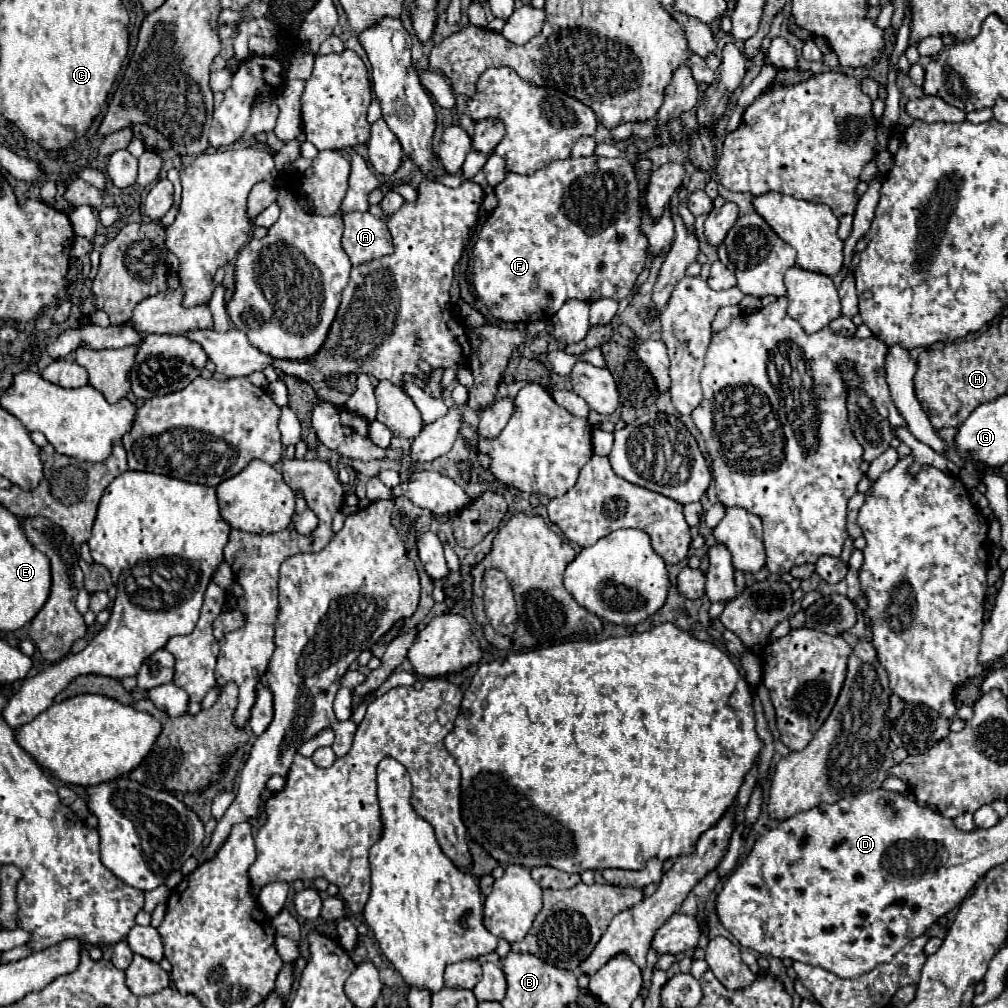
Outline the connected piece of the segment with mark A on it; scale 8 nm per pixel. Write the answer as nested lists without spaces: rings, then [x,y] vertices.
[[[368,211],[354,212],[353,216],[345,215],[342,247],[348,253],[352,265],[362,265],[376,257],[390,255],[392,241],[386,221]]]

